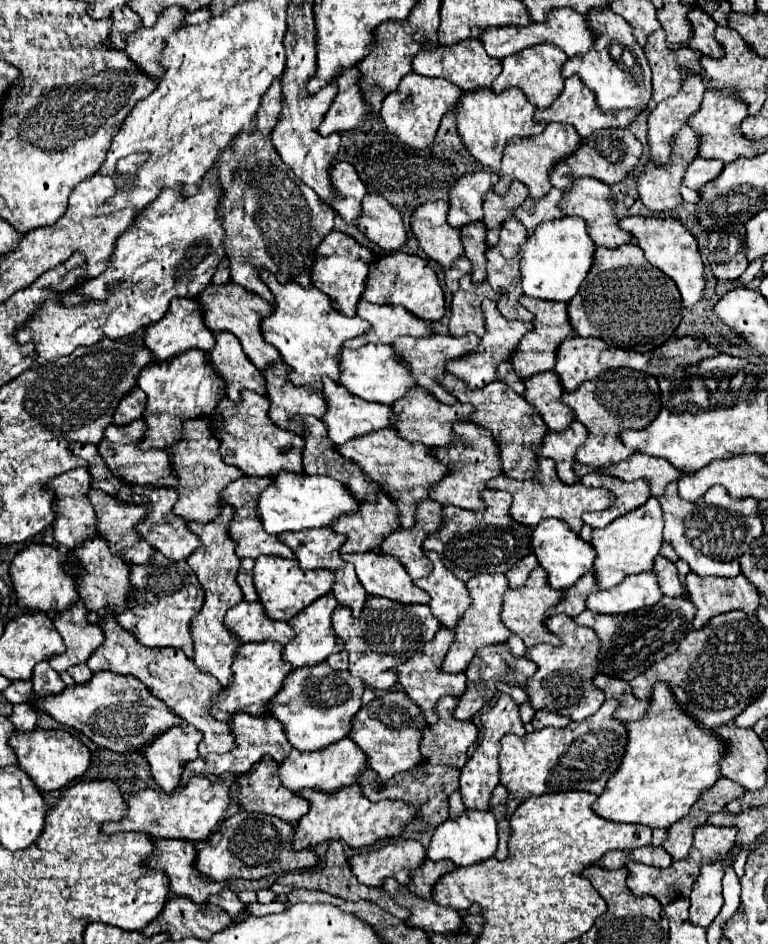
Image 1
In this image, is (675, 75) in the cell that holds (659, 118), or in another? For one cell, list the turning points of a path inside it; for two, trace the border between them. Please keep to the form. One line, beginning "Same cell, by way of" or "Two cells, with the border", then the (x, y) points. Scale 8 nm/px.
Two cells, with the border (652, 106), (658, 105), (660, 102), (665, 101), (666, 98), (678, 94), (682, 84), (689, 75), (702, 74)

